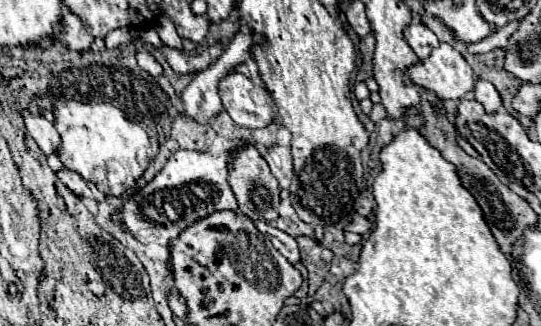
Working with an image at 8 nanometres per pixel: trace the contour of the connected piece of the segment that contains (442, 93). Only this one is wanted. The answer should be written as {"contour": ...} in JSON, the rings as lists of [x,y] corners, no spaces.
{"contour":[[[440,43],[440,47],[436,47],[426,61],[406,67],[406,85],[426,87],[428,91],[434,91],[438,95],[438,99],[442,99],[442,101],[464,99],[474,89],[474,71],[452,45]]]}

